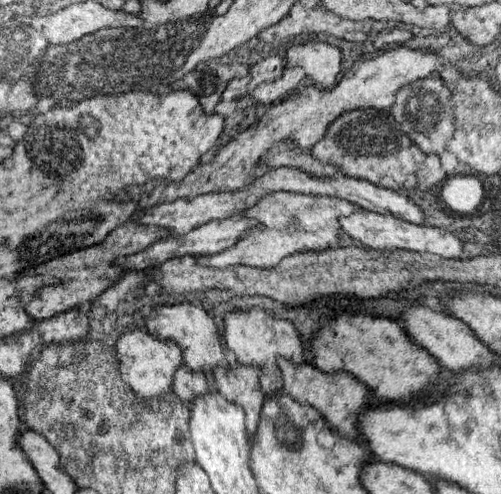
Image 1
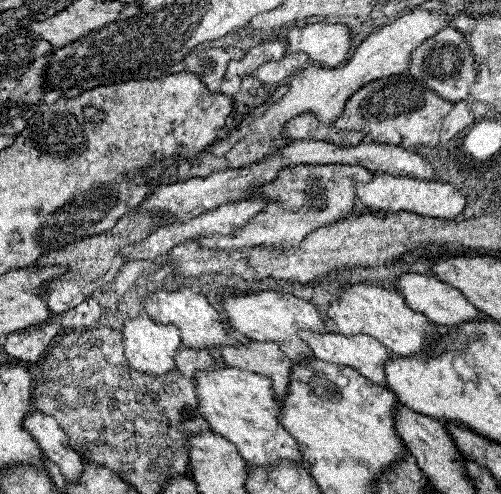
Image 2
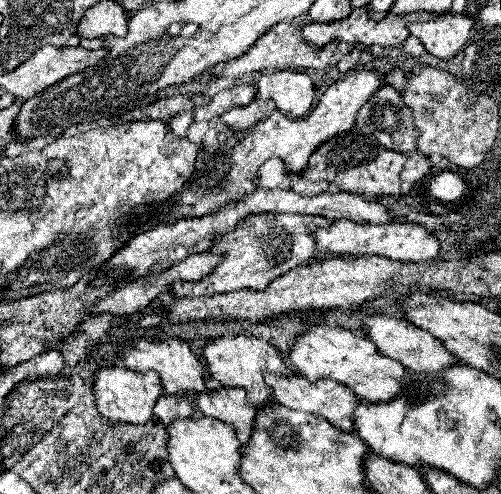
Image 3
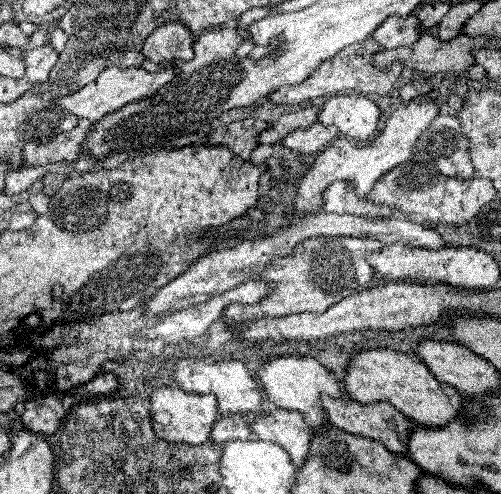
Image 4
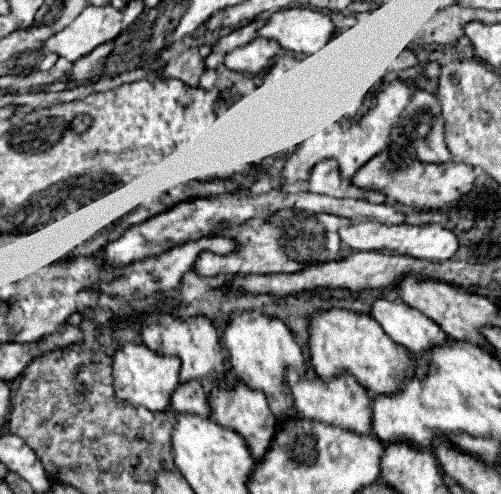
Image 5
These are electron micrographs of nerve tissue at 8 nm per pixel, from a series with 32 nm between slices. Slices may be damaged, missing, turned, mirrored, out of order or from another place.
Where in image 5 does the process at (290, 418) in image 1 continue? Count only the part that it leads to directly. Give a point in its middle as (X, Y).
(316, 482)

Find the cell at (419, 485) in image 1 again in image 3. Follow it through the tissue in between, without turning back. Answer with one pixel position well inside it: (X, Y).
(403, 487)

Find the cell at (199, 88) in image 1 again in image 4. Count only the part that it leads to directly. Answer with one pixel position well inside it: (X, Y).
(241, 137)

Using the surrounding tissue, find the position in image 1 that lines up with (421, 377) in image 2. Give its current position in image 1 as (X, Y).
(402, 424)

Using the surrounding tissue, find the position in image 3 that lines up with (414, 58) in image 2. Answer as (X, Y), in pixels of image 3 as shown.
(364, 114)

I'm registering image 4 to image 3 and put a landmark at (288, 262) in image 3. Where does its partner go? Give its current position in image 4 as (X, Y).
(349, 287)

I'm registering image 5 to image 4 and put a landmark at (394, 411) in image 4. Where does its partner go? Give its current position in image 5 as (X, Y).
(360, 386)

